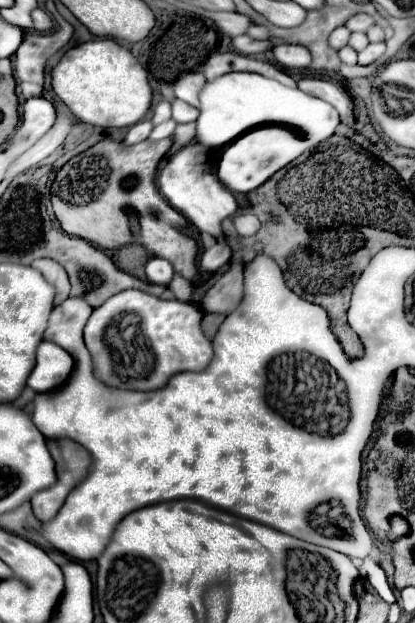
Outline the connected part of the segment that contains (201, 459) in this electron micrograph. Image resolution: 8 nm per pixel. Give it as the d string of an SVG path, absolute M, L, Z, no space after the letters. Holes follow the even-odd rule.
M259 253L251 263L245 265L243 299L225 317L217 335L213 337L215 355L209 367L197 373L195 371L177 373L163 389L157 391L149 393L113 391L97 383L91 369L91 355L83 343L83 327L91 311L93 309L87 305L85 299L73 299L73 297L65 299L61 305L53 309L49 317L49 327L45 331L45 339L63 347L69 355L73 355L77 363L75 371L71 373L71 377L63 387L53 389L49 393L39 393L35 395L33 401L35 403L33 423L37 423L37 429L47 439L61 439L61 437L73 439L93 455L93 467L87 479L83 479L75 487L75 491L71 491L57 517L49 523L43 523L41 533L55 549L73 559L97 559L101 551L107 547L113 527L129 511L171 499L201 499L207 505L269 525L297 539L335 549L353 559L365 559L373 553L373 545L377 547L377 537L367 529L359 509L361 453L373 433L373 425L379 415L391 373L369 371L369 367L365 367L361 359L347 359L341 343L331 331L331 323L325 309L289 291L279 265L269 255ZM301 347L317 347L315 357L329 363L337 371L339 379L345 379L351 401L351 419L347 423L347 429L335 437L317 437L315 433L307 433L305 429L295 427L291 421L275 413L263 399L259 391L261 375L257 375L257 383L253 383L253 367L261 363L263 369L265 355L273 355L273 351L277 351L277 355L281 355L281 351L301 351ZM331 499L339 499L345 515L349 515L351 521L357 525L357 535L351 535L351 539L323 537L309 525L309 513L317 505L327 503Z

